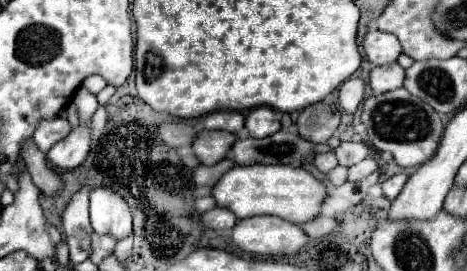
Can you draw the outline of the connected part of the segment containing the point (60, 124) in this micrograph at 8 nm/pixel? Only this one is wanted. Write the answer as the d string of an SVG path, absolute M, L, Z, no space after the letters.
M55 116L53 120L41 120L41 124L37 126L37 130L33 134L33 140L37 142L41 152L49 152L49 148L55 142L63 140L69 134L69 130L71 130L71 124L65 118Z

